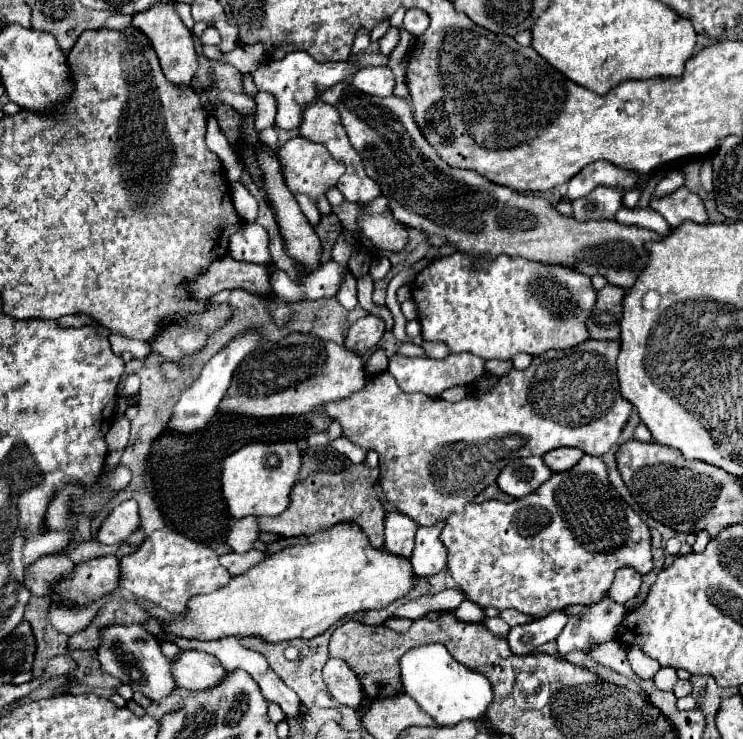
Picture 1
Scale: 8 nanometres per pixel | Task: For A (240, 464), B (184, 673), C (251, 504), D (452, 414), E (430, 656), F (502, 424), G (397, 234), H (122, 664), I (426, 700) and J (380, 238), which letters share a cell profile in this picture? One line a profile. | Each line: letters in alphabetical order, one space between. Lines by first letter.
A C
B
D F
E I
G J
H

